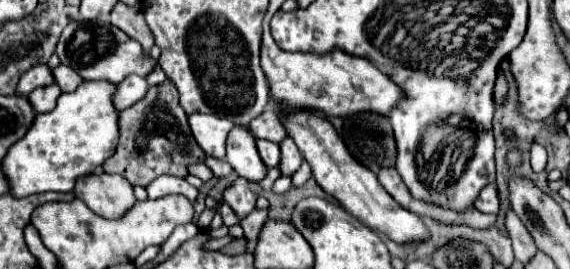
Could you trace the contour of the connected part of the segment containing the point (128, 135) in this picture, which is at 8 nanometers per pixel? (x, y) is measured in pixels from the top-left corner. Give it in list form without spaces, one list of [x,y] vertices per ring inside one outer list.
[[[166,81],[158,87],[150,87],[148,95],[120,113],[120,143],[116,153],[104,163],[104,173],[118,173],[132,185],[146,187],[158,175],[186,177],[188,165],[202,163],[204,151],[192,139],[188,117],[178,103],[176,87]]]

